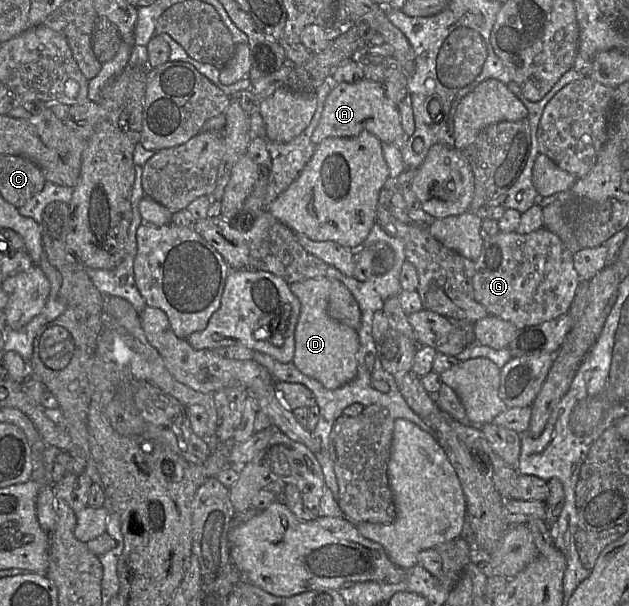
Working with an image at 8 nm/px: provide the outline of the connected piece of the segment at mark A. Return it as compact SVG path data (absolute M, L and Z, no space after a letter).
M365 78L355 83L333 84L319 124L313 132L312 142L318 145L330 137L356 137L364 130L376 136L382 143L395 144L400 150L403 147L405 132L399 111L385 95L380 84Z

